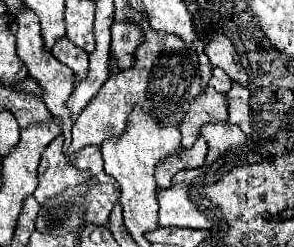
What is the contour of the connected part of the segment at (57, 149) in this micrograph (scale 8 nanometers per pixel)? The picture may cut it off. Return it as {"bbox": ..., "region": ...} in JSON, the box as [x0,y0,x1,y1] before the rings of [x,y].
{"bbox":[33,135,91,203],"region":[[[59,135],[55,141],[51,141],[41,155],[39,185],[33,193],[33,197],[39,203],[49,199],[51,195],[61,193],[67,187],[85,183],[91,177],[89,171],[79,171],[75,165],[71,165],[69,159],[63,155],[61,147],[63,147],[63,135]]]}

